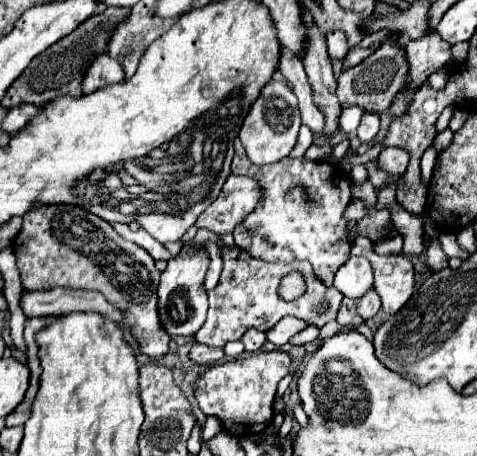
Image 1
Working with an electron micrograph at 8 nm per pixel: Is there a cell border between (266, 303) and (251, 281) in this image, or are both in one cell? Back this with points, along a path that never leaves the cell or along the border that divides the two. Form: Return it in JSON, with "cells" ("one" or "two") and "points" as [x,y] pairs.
{"cells":"one","points":[[254,293]]}

